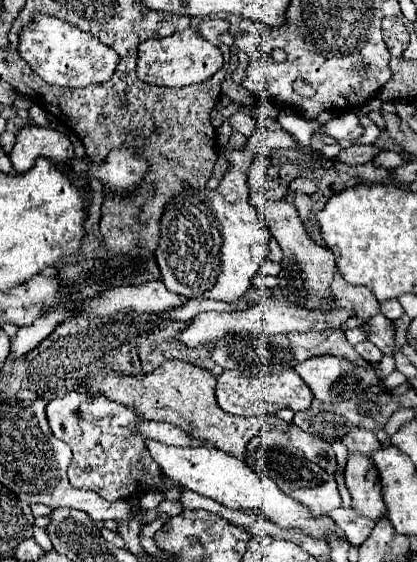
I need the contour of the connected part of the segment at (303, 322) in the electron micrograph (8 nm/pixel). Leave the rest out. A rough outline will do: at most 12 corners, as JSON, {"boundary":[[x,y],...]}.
{"boundary":[[264,302],[200,312],[178,332],[198,348],[230,332],[286,334],[340,328],[352,310]]}

